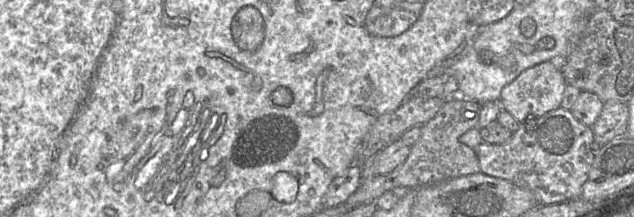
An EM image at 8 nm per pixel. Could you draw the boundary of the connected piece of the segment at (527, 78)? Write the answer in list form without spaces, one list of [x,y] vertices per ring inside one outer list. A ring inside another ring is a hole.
[[[545,61],[524,70],[516,79],[503,87],[499,99],[501,108],[508,111],[519,123],[537,119],[561,107],[567,84],[563,72],[551,61]]]

